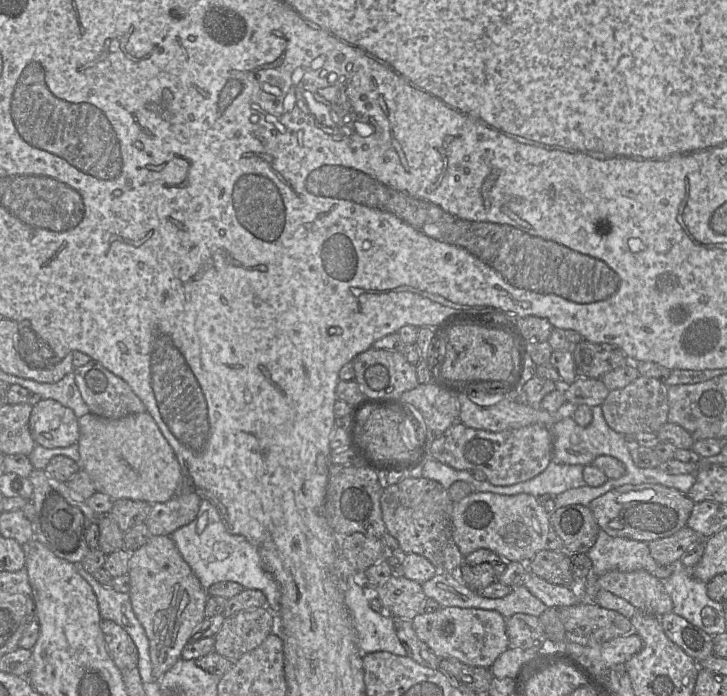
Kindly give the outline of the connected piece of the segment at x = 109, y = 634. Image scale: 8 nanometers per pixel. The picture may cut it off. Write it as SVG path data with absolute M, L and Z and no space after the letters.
M101 620L100 628L103 632L106 647L121 671L137 668L138 650L127 632L111 620Z

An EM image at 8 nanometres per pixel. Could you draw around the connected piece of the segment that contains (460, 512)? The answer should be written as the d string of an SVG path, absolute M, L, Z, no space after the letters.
M473 492L453 502L452 536L465 557L478 549L488 549L507 562L528 563L539 551L546 549L547 536L552 530L550 515L530 494L500 495Z

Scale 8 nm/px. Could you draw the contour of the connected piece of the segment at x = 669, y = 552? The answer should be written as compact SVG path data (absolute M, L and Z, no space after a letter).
M689 527L676 533L648 542L652 558L661 566L678 564L684 553L703 537Z

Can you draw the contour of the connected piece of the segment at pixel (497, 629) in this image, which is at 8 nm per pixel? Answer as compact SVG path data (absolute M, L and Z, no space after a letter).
M441 607L438 611L422 612L411 620L418 638L439 659L453 658L470 666L490 668L509 648L506 618L494 610Z

